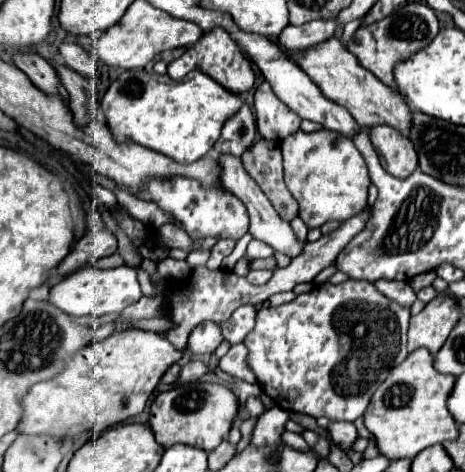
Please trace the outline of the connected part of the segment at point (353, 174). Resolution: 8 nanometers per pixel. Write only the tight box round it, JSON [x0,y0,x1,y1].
[280,130,370,228]

